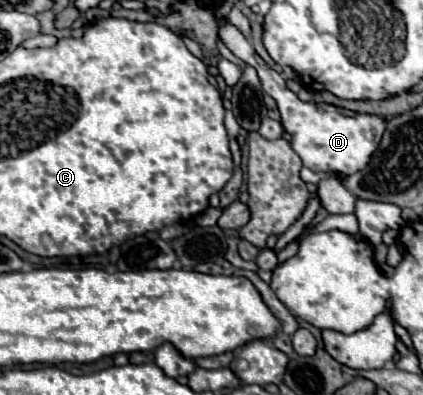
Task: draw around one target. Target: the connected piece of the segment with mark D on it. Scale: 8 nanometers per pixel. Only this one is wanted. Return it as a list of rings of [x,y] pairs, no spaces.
[[[214,17],[218,23],[218,35],[224,41],[224,45],[244,63],[252,65],[258,71],[258,77],[262,81],[264,91],[276,101],[282,125],[286,133],[292,137],[292,149],[300,155],[304,167],[320,173],[320,171],[334,171],[334,173],[346,173],[352,175],[360,171],[370,161],[372,151],[376,151],[376,143],[380,143],[380,135],[384,133],[384,119],[378,115],[356,115],[354,111],[340,109],[328,103],[304,103],[298,99],[296,93],[288,91],[284,79],[280,73],[276,73],[270,65],[264,63],[264,59],[254,51],[252,43],[240,33],[238,27],[234,27],[226,17]]]

